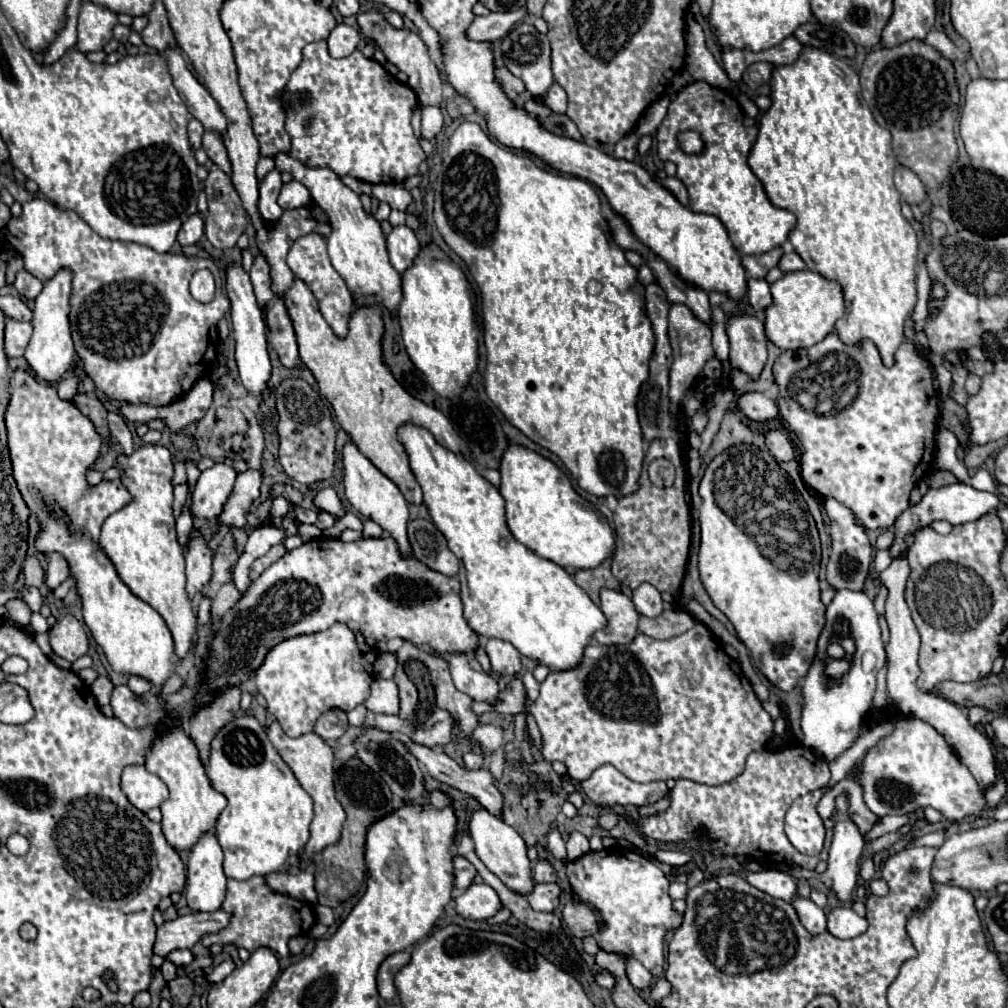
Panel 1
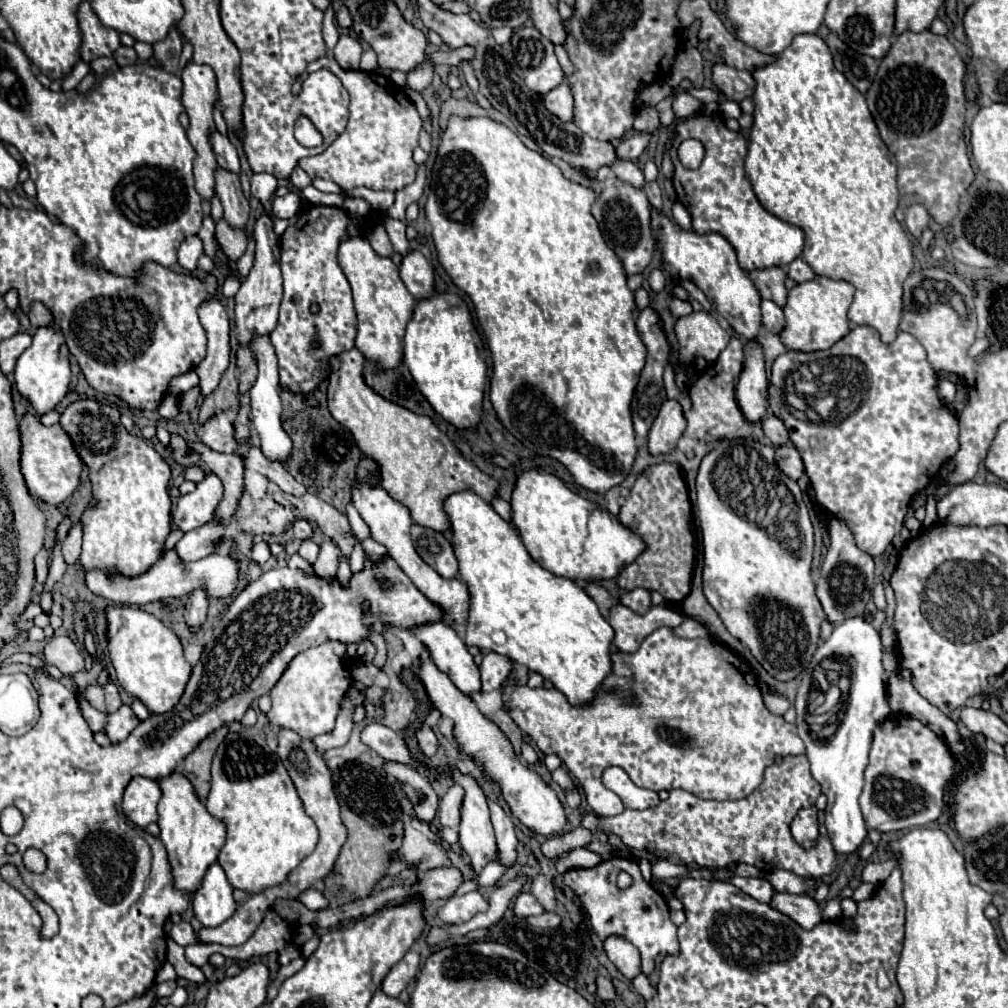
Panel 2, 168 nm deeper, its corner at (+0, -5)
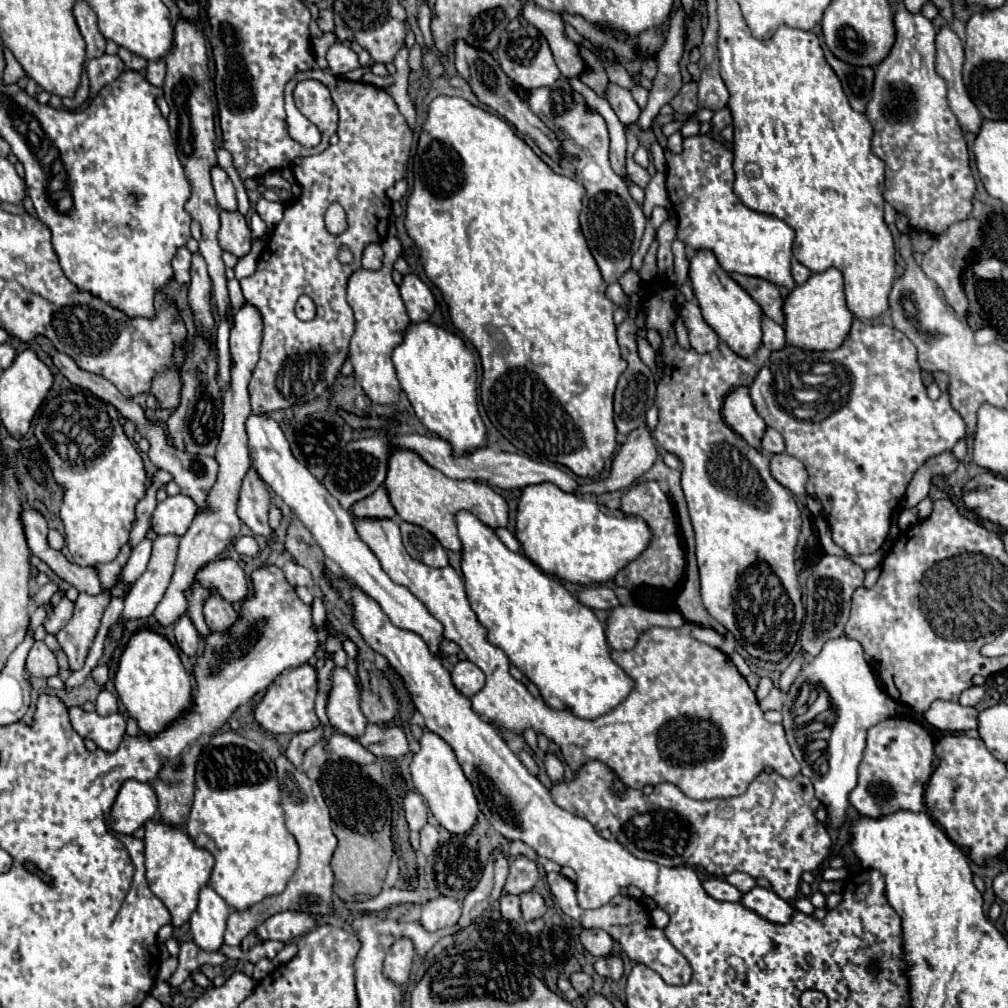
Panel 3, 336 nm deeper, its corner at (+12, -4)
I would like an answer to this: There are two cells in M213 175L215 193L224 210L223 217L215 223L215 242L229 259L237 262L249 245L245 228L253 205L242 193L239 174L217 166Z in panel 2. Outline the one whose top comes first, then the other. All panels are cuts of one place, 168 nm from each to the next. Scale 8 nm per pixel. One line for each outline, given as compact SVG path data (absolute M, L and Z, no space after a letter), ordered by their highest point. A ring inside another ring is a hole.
M217 166L213 170L213 175L215 177L215 193L222 202L224 219L232 227L246 228L253 205L242 193L239 174Z
M224 217L216 221L215 242L232 261L237 262L244 255L247 245L249 245L249 240L245 228L232 227Z

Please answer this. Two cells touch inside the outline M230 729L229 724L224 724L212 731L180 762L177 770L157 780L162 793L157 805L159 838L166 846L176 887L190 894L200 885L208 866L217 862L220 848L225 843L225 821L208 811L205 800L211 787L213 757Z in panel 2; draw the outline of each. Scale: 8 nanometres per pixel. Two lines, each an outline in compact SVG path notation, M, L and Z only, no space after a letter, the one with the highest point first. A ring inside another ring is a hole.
M224 724L216 731L212 731L177 766L177 770L180 770L192 781L202 802L205 802L211 787L211 763L213 757L230 729L229 724Z
M180 770L160 777L157 783L162 793L157 805L159 838L166 846L176 887L193 894L200 885L201 878L204 878L205 870L212 862L217 862L220 848L225 843L225 821L208 811L207 805L196 793L192 781Z

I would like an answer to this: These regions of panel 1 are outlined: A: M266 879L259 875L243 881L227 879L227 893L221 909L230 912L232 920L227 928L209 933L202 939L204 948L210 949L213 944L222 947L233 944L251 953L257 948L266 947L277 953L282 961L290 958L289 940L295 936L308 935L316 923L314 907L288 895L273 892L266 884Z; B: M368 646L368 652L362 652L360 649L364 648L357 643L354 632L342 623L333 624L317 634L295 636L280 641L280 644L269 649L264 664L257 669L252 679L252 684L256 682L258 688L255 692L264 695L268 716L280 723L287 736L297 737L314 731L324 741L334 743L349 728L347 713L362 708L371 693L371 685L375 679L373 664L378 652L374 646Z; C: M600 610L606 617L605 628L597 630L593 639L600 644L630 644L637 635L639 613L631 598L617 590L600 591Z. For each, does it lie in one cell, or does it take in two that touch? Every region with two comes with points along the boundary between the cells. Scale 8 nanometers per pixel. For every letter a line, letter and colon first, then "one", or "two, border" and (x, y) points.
A: one
B: two, border (347, 712), (338, 708), (326, 711), (315, 722), (313, 730)
C: one

